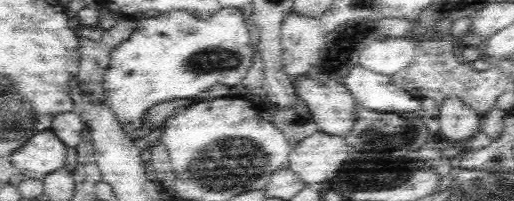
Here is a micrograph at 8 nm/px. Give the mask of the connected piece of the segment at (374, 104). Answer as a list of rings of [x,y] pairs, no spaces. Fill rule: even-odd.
[[[357,63],[351,67],[342,83],[350,90],[358,104],[375,112],[417,114],[423,116],[421,100],[407,94],[393,84],[387,75],[380,75]]]

